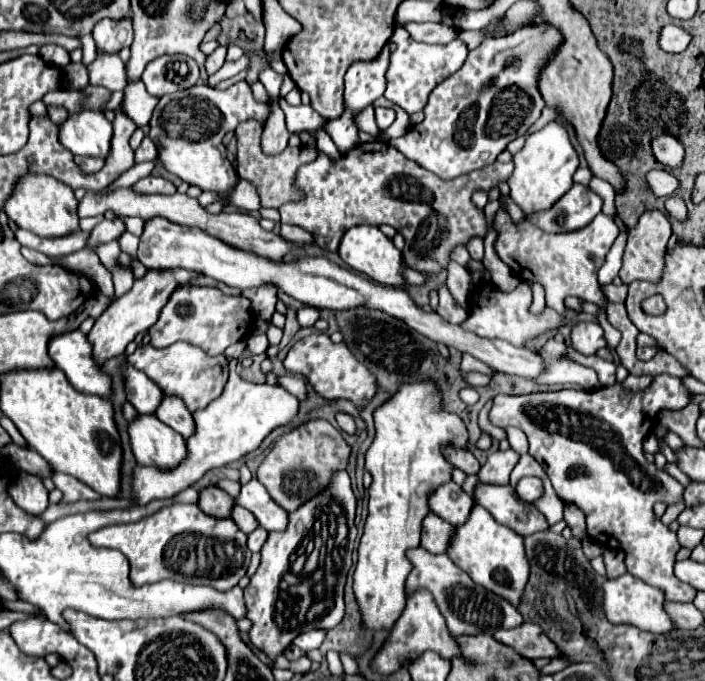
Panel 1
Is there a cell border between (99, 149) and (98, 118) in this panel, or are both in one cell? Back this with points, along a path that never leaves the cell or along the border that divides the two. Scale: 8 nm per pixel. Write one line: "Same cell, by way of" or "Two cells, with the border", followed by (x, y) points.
Same cell, by way of (93, 147), (96, 136)

